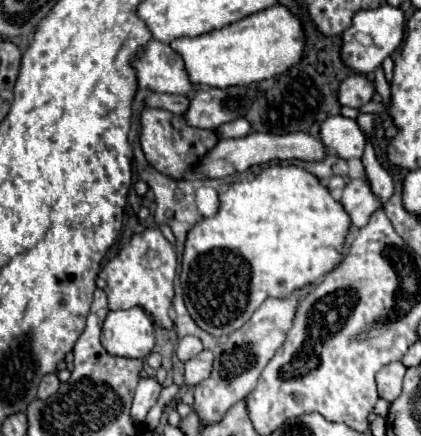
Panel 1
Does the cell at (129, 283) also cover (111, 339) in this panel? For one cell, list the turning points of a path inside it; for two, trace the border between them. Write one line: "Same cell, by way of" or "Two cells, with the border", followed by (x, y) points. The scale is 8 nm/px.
Two cells, with the border (109, 311), (125, 310), (139, 306), (140, 308), (143, 308), (146, 311), (146, 314), (148, 314), (148, 316), (153, 320), (153, 325), (155, 325)

